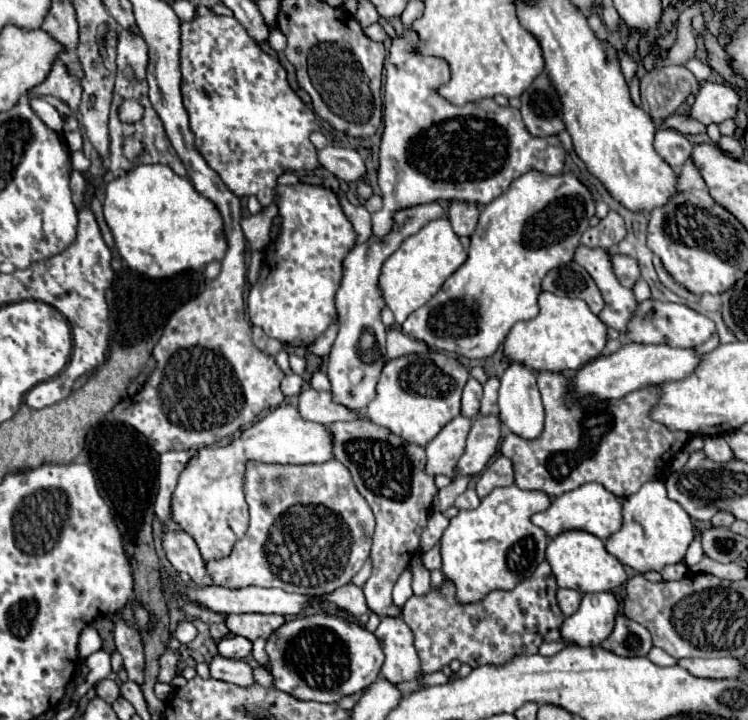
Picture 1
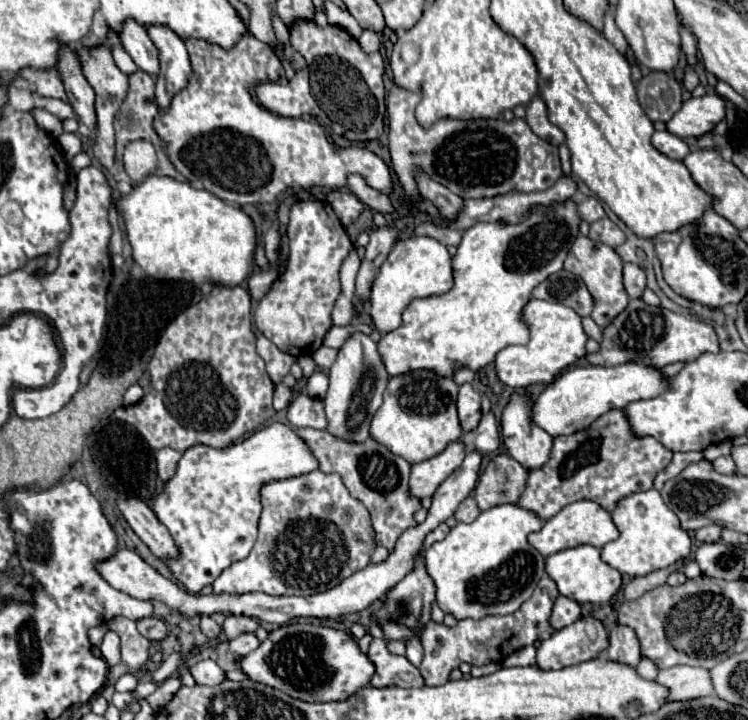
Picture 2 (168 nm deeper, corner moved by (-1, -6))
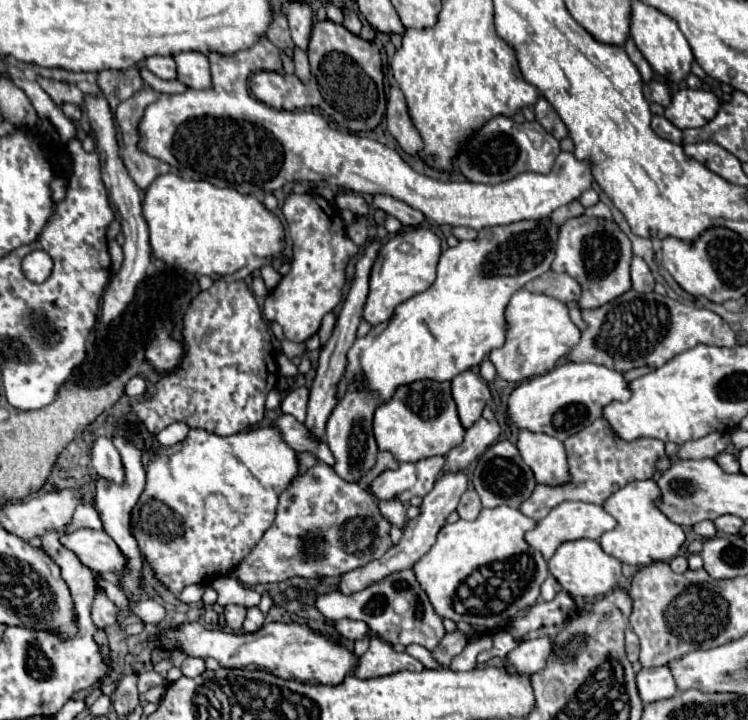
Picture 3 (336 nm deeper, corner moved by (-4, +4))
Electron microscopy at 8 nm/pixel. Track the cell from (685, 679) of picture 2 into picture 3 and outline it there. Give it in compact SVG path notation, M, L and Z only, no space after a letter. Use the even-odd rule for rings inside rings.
M667 665L641 669L637 673L637 689L639 689L639 695L641 695L643 703L673 697L677 693L673 673Z

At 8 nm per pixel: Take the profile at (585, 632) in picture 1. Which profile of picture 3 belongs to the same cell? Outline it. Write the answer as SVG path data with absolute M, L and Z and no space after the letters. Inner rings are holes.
M549 635L525 639L507 655L507 669L513 673L537 673L547 665L549 655L553 653L553 639Z

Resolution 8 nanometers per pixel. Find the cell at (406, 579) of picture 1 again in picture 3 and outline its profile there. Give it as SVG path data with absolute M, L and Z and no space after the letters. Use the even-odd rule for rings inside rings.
M409 645L407 647L407 653L411 655L411 657L415 657L415 659L419 659L427 669L435 669L435 667L441 667L437 661L433 661L433 657L431 657L431 653L425 649L425 647L421 647L421 645Z

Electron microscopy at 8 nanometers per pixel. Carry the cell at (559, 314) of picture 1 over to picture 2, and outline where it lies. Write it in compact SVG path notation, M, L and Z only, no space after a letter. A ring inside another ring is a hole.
M530 299L522 309L522 321L530 329L530 341L526 345L512 345L496 355L498 379L508 387L528 387L534 383L552 383L552 379L586 355L586 333L582 329L580 315L560 303Z

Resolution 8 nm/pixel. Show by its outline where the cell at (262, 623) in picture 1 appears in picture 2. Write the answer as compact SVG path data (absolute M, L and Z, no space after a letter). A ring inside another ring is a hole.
M228 615L224 625L222 625L224 633L228 639L234 639L238 637L240 633L246 633L246 631L256 631L258 629L258 623L252 619L252 617L236 617L236 615Z

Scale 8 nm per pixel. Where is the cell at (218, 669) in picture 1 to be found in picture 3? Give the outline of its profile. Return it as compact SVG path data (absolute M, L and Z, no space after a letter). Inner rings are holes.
M187 657L181 665L181 671L185 677L197 677L205 671L205 661L201 657Z

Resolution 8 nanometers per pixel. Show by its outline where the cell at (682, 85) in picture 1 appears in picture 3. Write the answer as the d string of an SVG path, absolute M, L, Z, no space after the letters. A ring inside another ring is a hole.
M651 79L649 83L645 83L643 95L649 103L659 103L663 107L667 107L671 103L671 89L665 81L659 81L659 79Z

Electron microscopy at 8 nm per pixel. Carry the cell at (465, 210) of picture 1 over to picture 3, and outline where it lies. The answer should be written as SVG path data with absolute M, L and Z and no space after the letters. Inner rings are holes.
M391 87L391 93L389 93L387 129L397 139L397 143L401 145L401 149L407 155L413 155L413 157L421 159L423 139L421 139L417 127L413 125L407 101L405 101L405 97L403 97L403 93L401 93L399 87Z

